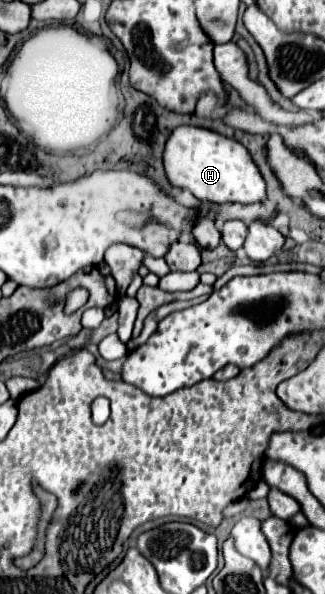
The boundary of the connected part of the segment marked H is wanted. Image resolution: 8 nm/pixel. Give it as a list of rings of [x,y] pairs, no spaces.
[[[178,126],[172,130],[164,144],[162,164],[166,178],[176,188],[190,190],[198,200],[208,200],[216,204],[240,202],[252,204],[266,198],[266,184],[260,176],[250,152],[236,142],[218,132],[198,126]]]

